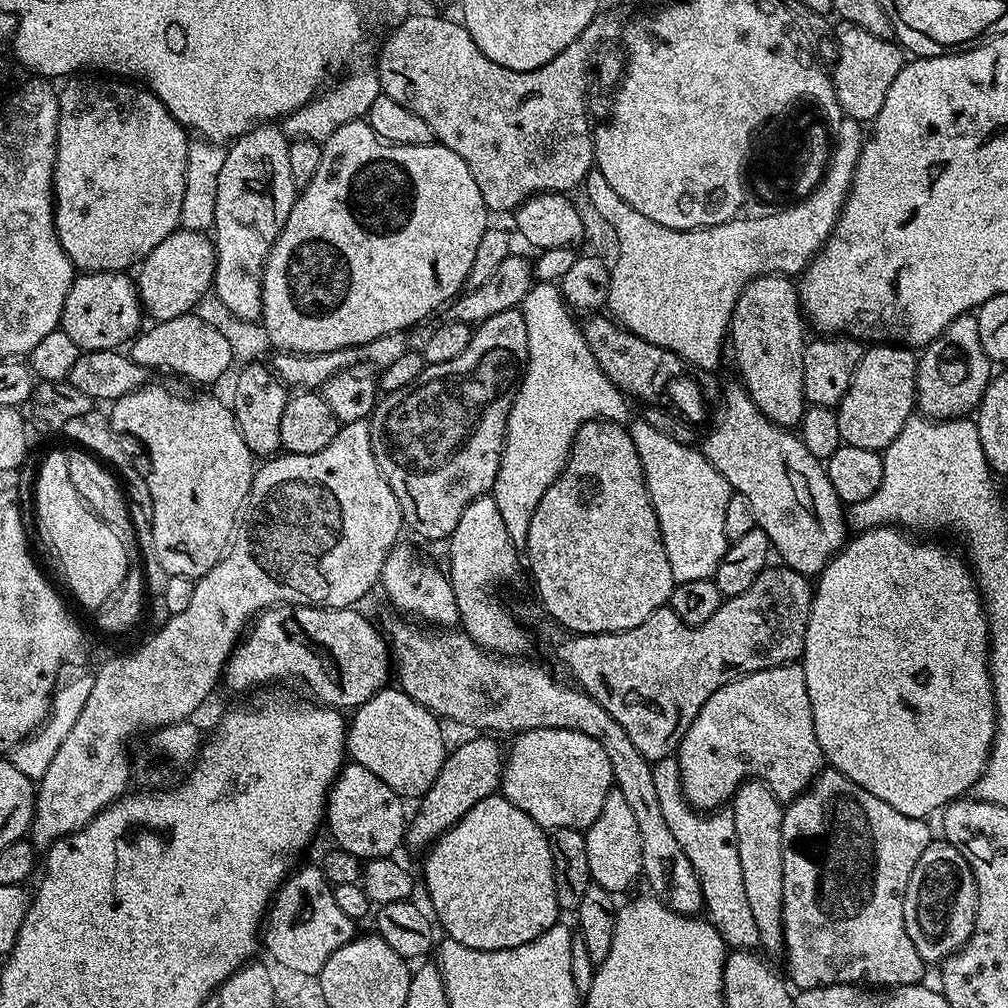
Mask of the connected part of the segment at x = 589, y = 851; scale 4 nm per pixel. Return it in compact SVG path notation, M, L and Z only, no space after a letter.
M618 790L606 794L602 811L596 821L584 832L586 838L586 862L590 862L592 883L602 886L606 891L619 894L642 876L642 838L638 834L638 822L630 802L622 798Z

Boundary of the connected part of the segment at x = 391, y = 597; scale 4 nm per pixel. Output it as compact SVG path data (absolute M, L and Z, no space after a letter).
M397 542L390 550L382 566L379 587L384 588L389 602L400 611L397 613L417 621L425 620L420 622L440 630L451 629L460 619L451 580L441 569L439 572L430 561L423 560L410 545L404 543Z

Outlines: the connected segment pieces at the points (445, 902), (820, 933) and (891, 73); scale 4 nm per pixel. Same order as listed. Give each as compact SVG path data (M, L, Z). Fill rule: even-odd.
M504 795L487 796L478 802L478 806L469 810L427 852L424 884L428 887L435 923L444 927L443 935L447 939L462 942L462 946L470 946L474 950L506 950L538 938L561 919L562 910L554 890L548 832Z
M835 770L821 771L812 781L810 787L791 801L784 809L782 818L782 914L784 915L784 950L782 960L788 963L787 979L797 989L817 988L831 984L858 984L864 986L883 986L891 990L907 984L918 984L925 979L925 960L914 950L914 942L910 942L910 934L906 934L906 918L904 917L904 895L910 882L910 874L914 874L914 866L918 866L918 858L922 858L922 850L931 844L934 833L928 829L927 819L910 818L906 814L898 814L894 806L886 806L882 798L874 798L862 786L850 782L846 774Z
M840 20L837 25L836 65L830 68L830 79L838 106L847 119L871 122L878 110L882 110L890 82L894 82L898 70L906 62L905 53L891 39L870 34L862 30L862 26L854 26L845 20Z

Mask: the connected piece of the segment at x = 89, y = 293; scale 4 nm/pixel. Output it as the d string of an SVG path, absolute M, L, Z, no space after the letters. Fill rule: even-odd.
M127 271L86 272L77 275L62 306L59 331L70 334L81 353L119 349L141 331L146 313L140 303L140 291Z

